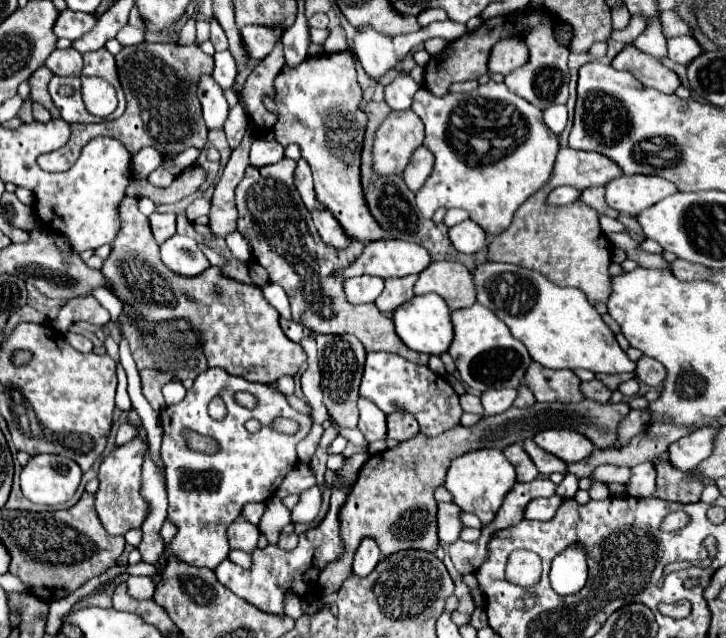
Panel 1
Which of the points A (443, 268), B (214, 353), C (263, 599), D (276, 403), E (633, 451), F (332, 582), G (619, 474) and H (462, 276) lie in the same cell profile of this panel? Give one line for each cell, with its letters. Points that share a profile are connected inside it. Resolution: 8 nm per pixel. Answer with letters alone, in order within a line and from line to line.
A H
B
C
D
E
F
G

